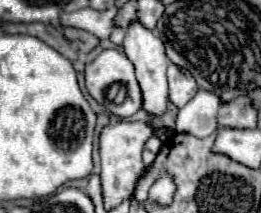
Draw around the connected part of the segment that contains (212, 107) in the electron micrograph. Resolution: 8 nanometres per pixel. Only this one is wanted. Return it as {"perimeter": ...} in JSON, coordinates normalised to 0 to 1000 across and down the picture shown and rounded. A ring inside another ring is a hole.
{"perimeter":[[[762,423],[693,516],[678,545],[670,620],[709,620],[755,648],[793,648],[831,601],[831,516],[839,460],[808,432]]]}

